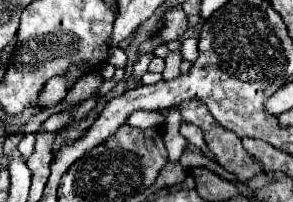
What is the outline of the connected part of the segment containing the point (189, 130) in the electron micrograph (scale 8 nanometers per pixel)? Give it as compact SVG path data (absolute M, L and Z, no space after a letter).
M182 122L182 124L180 124L180 134L188 140L188 144L192 144L192 146L200 148L208 158L212 158L212 160L214 160L214 156L206 150L206 142L204 142L204 138L202 138L200 128L196 128L196 126L194 126L194 124L190 124L190 122Z

